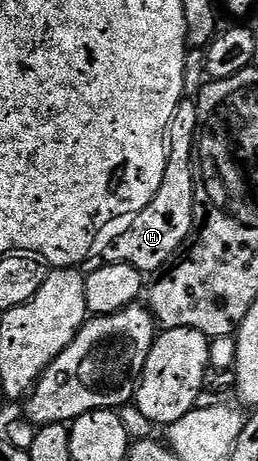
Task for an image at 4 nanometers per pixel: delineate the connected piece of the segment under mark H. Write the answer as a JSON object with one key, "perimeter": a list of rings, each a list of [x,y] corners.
{"perimeter":[[[186,108],[175,114],[166,133],[166,167],[164,180],[153,200],[138,214],[120,216],[112,220],[96,236],[96,246],[89,261],[111,266],[123,262],[125,266],[158,272],[173,259],[182,248],[193,227],[194,180],[196,177],[196,118]]]}

